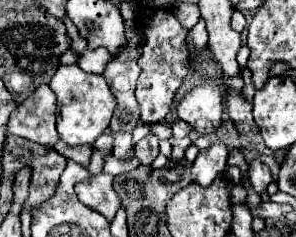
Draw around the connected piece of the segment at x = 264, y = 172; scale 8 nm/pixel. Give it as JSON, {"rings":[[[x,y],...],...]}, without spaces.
{"rings":[[[251,160],[249,168],[251,168],[251,186],[253,186],[253,190],[255,190],[257,194],[267,192],[267,186],[273,182],[273,176],[271,176],[269,166],[263,164],[263,162]]]}

